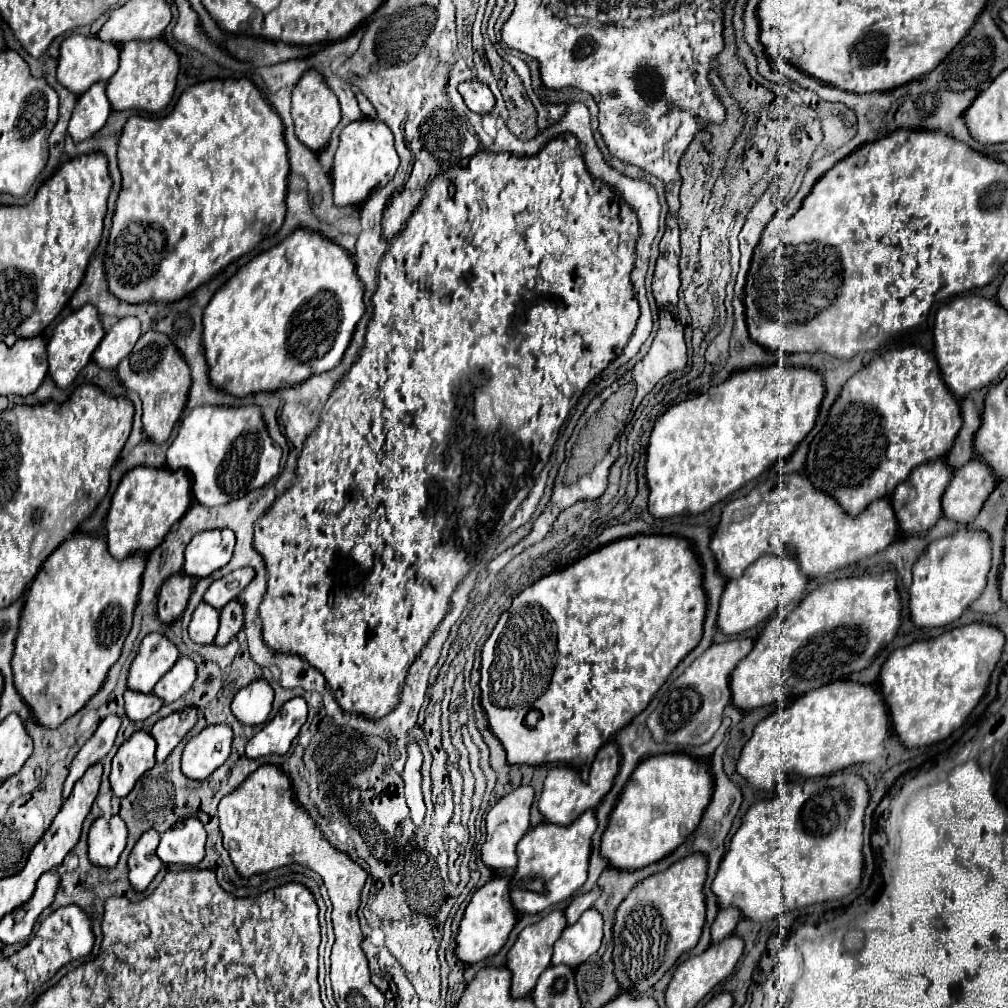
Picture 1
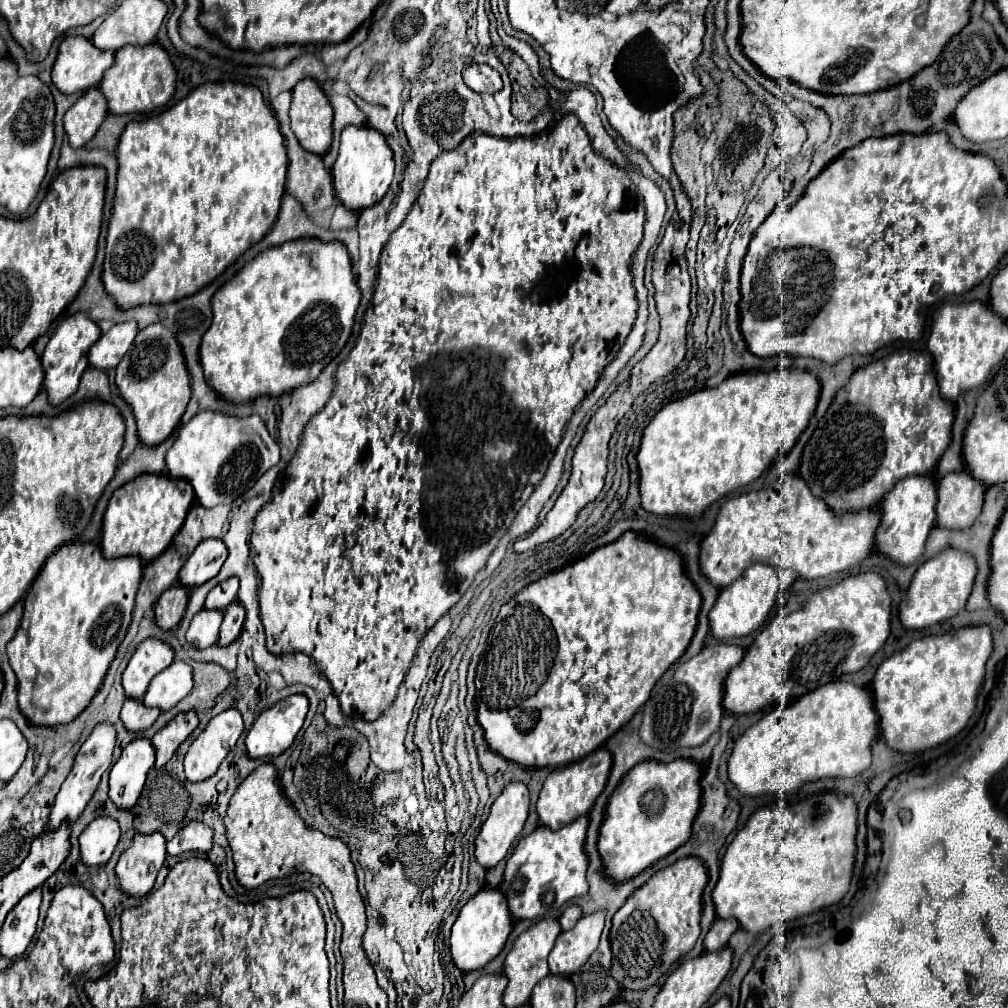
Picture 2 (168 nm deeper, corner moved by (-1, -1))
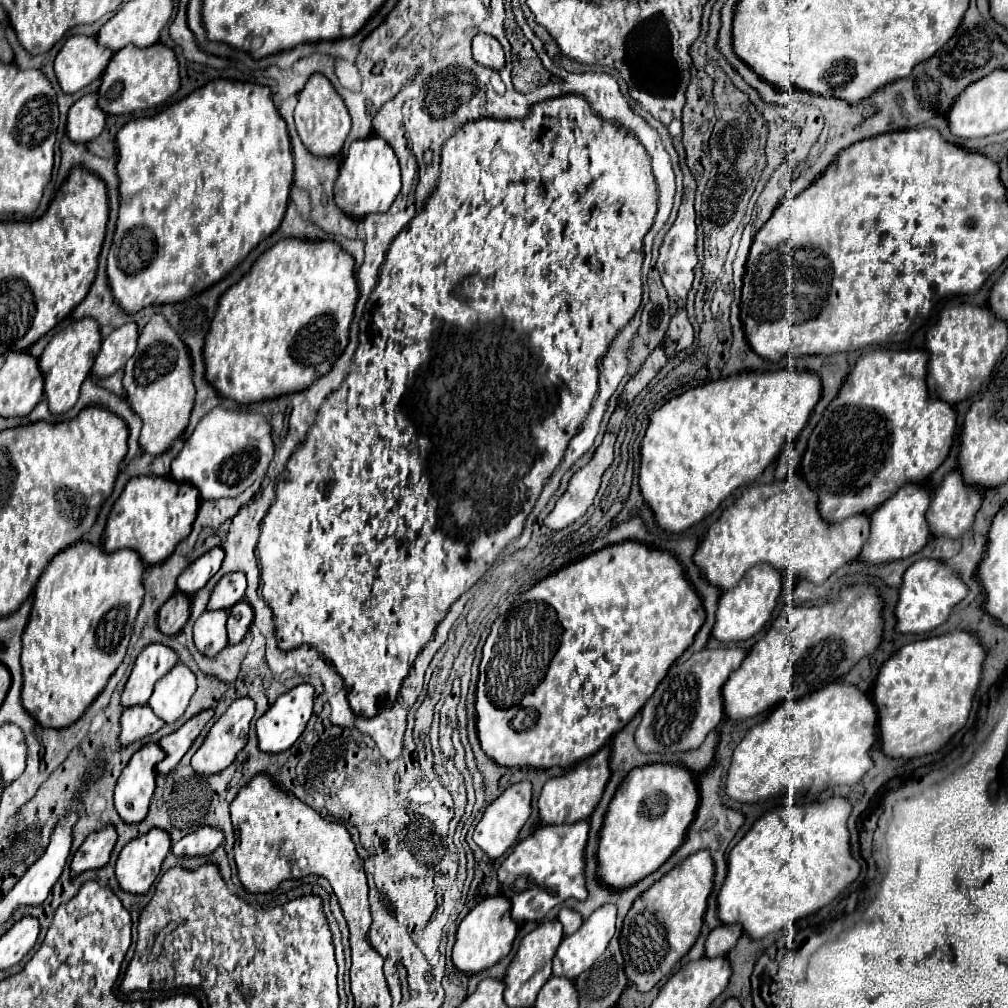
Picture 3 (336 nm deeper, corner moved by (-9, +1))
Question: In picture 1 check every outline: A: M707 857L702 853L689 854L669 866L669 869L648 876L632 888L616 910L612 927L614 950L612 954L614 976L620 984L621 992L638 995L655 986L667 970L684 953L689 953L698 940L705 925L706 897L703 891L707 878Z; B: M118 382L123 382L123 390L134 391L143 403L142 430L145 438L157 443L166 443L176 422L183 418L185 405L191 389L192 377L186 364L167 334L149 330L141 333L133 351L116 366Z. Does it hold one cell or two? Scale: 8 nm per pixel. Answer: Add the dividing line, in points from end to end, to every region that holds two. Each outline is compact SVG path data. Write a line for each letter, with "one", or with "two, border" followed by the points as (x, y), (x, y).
A: one
B: one

